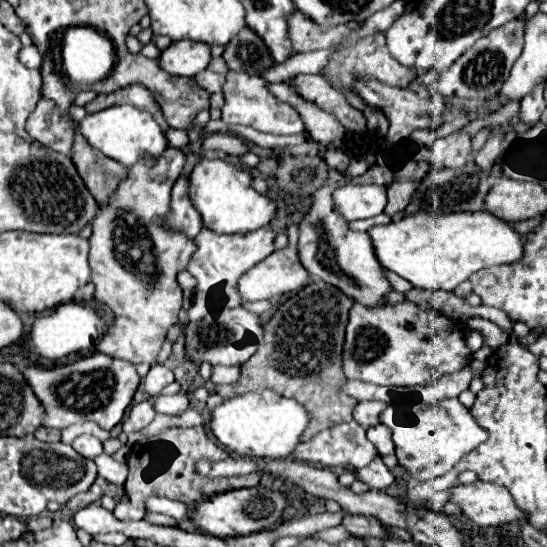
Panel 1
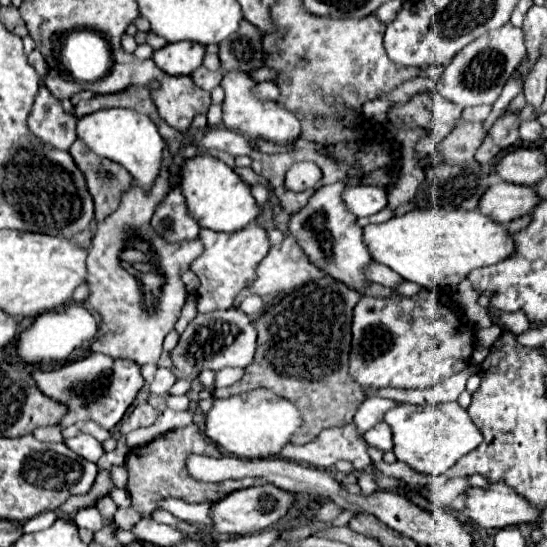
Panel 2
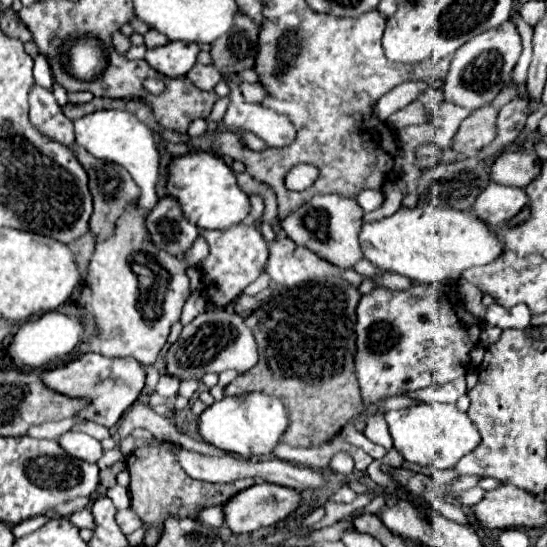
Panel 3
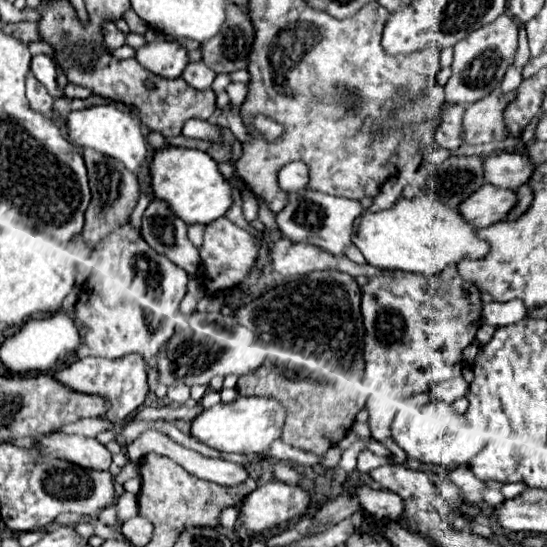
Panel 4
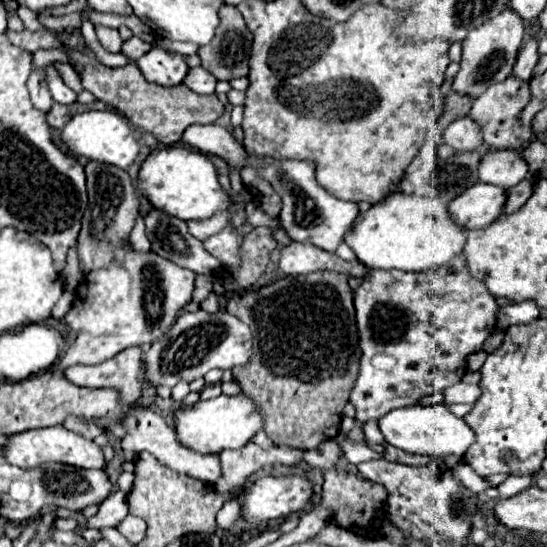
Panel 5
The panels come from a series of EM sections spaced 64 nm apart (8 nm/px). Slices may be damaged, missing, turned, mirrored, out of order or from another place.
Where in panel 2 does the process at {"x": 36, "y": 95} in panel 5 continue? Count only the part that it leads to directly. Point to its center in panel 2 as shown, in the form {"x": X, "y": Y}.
{"x": 47, "y": 121}

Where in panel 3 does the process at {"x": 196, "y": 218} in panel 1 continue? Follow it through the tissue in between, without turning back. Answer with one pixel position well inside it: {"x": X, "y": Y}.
{"x": 171, "y": 232}

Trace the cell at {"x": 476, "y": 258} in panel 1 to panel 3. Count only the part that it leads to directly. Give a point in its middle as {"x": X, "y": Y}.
{"x": 432, "y": 244}

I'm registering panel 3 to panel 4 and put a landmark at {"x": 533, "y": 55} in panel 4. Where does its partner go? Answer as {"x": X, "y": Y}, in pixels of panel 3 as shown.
{"x": 535, "y": 57}

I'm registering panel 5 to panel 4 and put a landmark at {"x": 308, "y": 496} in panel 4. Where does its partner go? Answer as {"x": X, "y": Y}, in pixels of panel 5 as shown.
{"x": 301, "y": 492}

